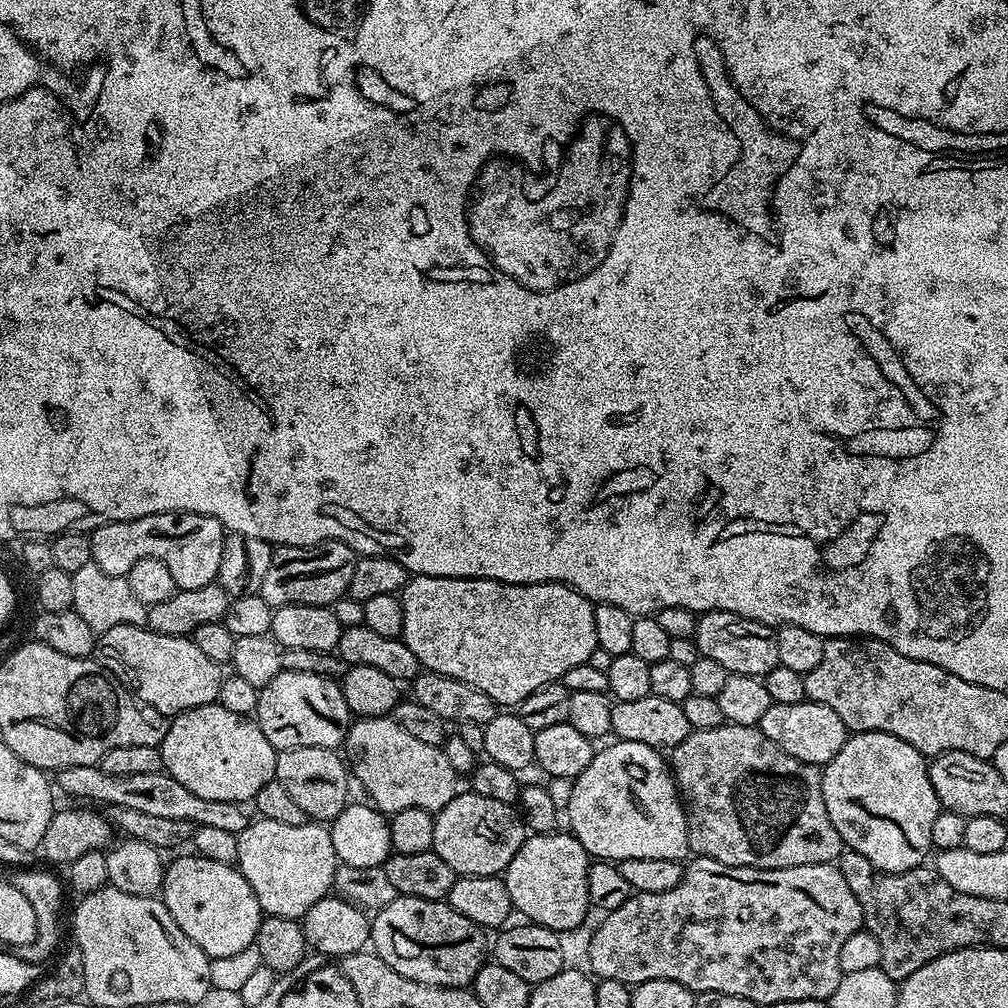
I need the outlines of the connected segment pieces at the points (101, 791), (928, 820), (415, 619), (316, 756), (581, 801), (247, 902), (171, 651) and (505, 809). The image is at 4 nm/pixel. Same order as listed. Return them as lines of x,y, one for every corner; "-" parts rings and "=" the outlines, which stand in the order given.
87,764
86,766
70,766
69,768
59,769
55,773
56,780
55,783
58,785
60,783
60,788
68,796
73,796
73,801
76,802
92,802
88,800
94,800
98,804
104,804
103,806
126,806
126,810
139,810
139,812
150,814
154,818
174,818
175,820
181,820
182,822
190,822
193,826
215,826
221,830
230,830
234,833
239,833
244,829
248,823
250,823
250,816
247,816
243,811
245,810
241,805
235,804
234,802
214,802
210,798
202,798
198,794
193,794
190,790
186,790
186,786
182,786
182,782
178,782
178,778
174,778
169,772
163,770
155,772
154,774
106,774
106,770
102,770
100,767
94,764
=
858,732
849,735
842,750
834,754
829,764
823,765
820,785
822,798
826,802
826,814
834,822
841,841
851,851
862,854
879,872
905,872
911,868
921,867
924,860
933,851
930,830
934,818
938,818
941,806
930,786
928,773
929,761
910,742
894,738
894,734
885,732
=
413,575
404,591
399,593
402,602
402,626
404,644
414,650
414,658
418,658
421,669
446,674
450,678
458,678
458,682
466,682
474,686
474,690
482,690
482,694
490,694
497,706
519,706
534,690
547,684
563,681
566,670
573,666
587,664
590,654
594,654
596,635
594,634
594,605
580,592
576,592
567,584
503,584
500,580
463,580
462,578
442,578
441,576
=
298,746
279,749
276,753
275,779
286,786
290,798
294,798
294,803
302,809
302,814
306,814
312,822
331,822
338,818
338,814
342,814
342,810
350,802
350,769
345,757
334,748
=
616,740
592,757
590,766
572,781
572,793
566,809
571,835
596,860
619,862
626,858
662,858
683,861
689,855
688,823
684,806
672,775
669,761
657,749
642,742
=
195,854
180,856
164,870
162,899
174,922
209,958
226,958
256,943
262,919
260,903
240,869
222,862
210,862
=
118,625
102,634
102,644
112,651
117,666
128,672
129,678
136,683
135,699
149,709
157,708
165,718
216,703
222,679
221,665
210,662
191,638
158,634
147,626
=
470,790
461,791
434,816
432,851
456,871
457,877
500,876
525,839
525,823
513,805
482,798

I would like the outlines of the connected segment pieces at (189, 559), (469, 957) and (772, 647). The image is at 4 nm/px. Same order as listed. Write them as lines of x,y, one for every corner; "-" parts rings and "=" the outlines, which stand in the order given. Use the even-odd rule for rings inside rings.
159,512
92,529
90,550
93,564
106,574
127,577
136,562
157,559
166,564
177,589
198,590
198,586
217,583
225,535
226,529
218,518
193,512
=
397,895
390,906
375,913
370,920
370,948
375,955
390,966
390,970
398,970
402,978
410,978
414,982
422,982
430,986
443,988
468,988
474,982
478,970
486,962
485,929
478,927
470,918
462,918
458,910
454,910
442,900
427,900
413,896
=
722,610
703,613
697,619
694,639
701,656
726,666
728,673
734,676
746,674
762,678
780,664
775,631
767,624
742,618
738,614
730,614

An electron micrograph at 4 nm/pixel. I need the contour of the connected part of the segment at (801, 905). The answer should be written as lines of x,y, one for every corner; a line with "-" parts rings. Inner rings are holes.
696,856
684,864
684,873
674,886
674,890
662,890
662,894
646,894
637,892
618,910
607,913
604,921
592,932
588,940
588,964
593,977
600,980
617,980
629,986
635,986
653,980
666,978
670,982
678,982
691,992
717,992
718,994
738,994
738,998
750,998
757,1006
771,1006
774,1002
794,1002
795,1000
827,1001
838,990
838,982
842,975
838,966
838,953
842,951
842,942
850,938
850,934
864,928
864,915
858,898
846,886
846,878
842,878
839,867
831,864
811,864
810,866
790,866
789,868
739,868
726,866
722,862
714,862
714,858

